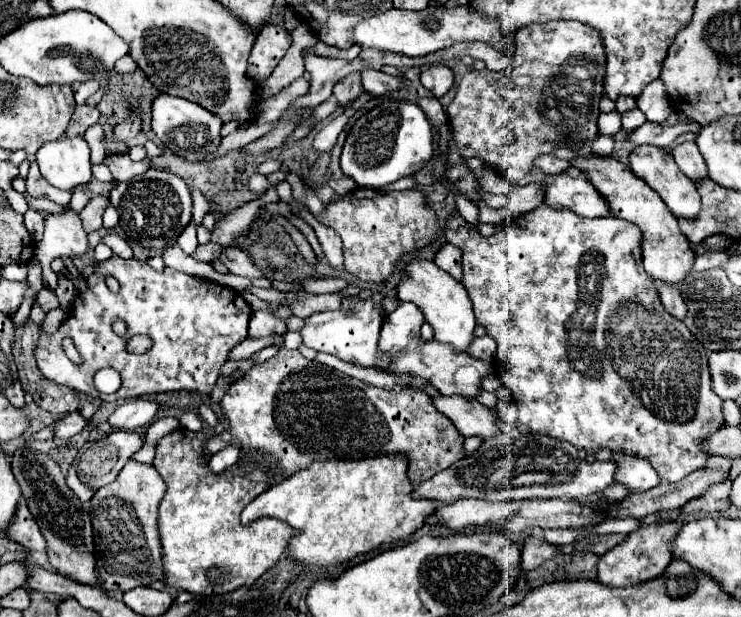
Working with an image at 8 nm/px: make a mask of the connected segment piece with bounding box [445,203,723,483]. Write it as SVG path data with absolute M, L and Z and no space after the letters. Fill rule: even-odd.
M541 203L537 209L517 217L509 227L497 231L491 237L481 237L477 233L477 229L471 229L465 219L455 215L449 219L449 229L447 229L445 237L449 243L463 247L463 279L461 279L461 283L473 301L477 323L483 325L487 329L487 335L491 335L497 341L497 363L507 373L505 385L509 387L509 391L513 395L513 401L519 409L519 421L523 425L527 425L533 433L547 435L547 437L553 437L559 441L567 441L575 447L585 447L587 453L593 445L603 445L603 447L611 449L613 453L647 459L653 465L653 469L659 473L659 477L665 481L671 481L671 483L681 481L683 477L687 477L689 473L693 473L697 469L707 467L707 461L711 459L711 455L709 455L709 451L705 451L703 443L709 435L713 435L713 431L721 429L721 425L723 425L723 413L721 413L723 401L711 389L711 375L709 375L709 367L707 367L705 349L701 347L701 343L697 339L693 339L691 331L679 319L673 319L665 311L665 307L657 295L653 279L641 267L641 243L643 243L641 229L637 229L633 223L623 221L619 217L585 219L585 217L573 215L573 211L553 209L553 207L545 207L545 203ZM693 377L695 377L695 399L681 399L681 401L671 399L679 393L677 391L679 383L681 383L681 391L685 391L685 389L689 389L689 385L693 385Z

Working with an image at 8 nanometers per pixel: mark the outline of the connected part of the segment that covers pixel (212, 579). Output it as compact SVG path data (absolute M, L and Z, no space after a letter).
M179 429L175 433L165 435L157 443L157 455L153 467L159 471L163 481L167 483L167 493L159 505L159 539L163 553L163 575L165 583L177 591L189 591L199 595L223 595L235 591L239 587L253 585L267 569L271 569L279 557L285 553L287 543L293 535L293 529L277 519L265 517L255 523L243 527L239 523L241 511L267 489L267 475L263 467L253 465L233 465L223 475L209 473L207 453L205 453L205 433L193 433L187 429Z

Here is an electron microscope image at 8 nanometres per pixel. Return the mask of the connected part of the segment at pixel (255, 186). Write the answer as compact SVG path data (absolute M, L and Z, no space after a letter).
M253 173L251 177L249 177L249 189L253 191L253 193L265 193L265 189L269 189L271 187L271 183L265 179L265 175L259 175L259 173Z

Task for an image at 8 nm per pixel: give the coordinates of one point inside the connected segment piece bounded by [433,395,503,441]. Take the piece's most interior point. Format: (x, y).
(472, 419)

